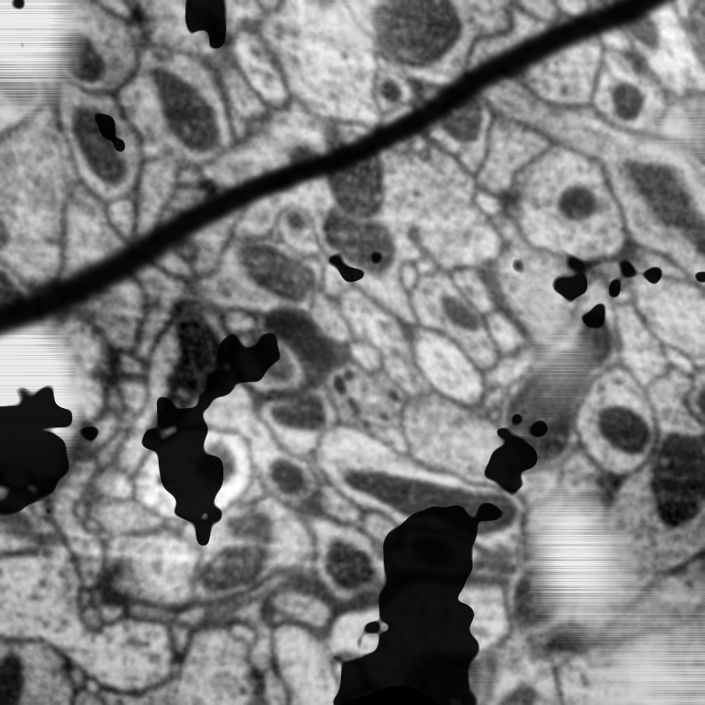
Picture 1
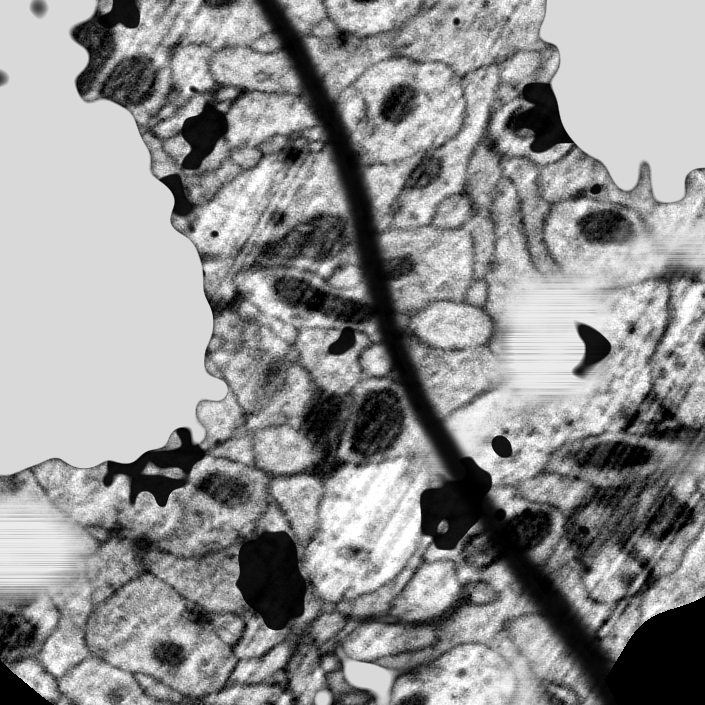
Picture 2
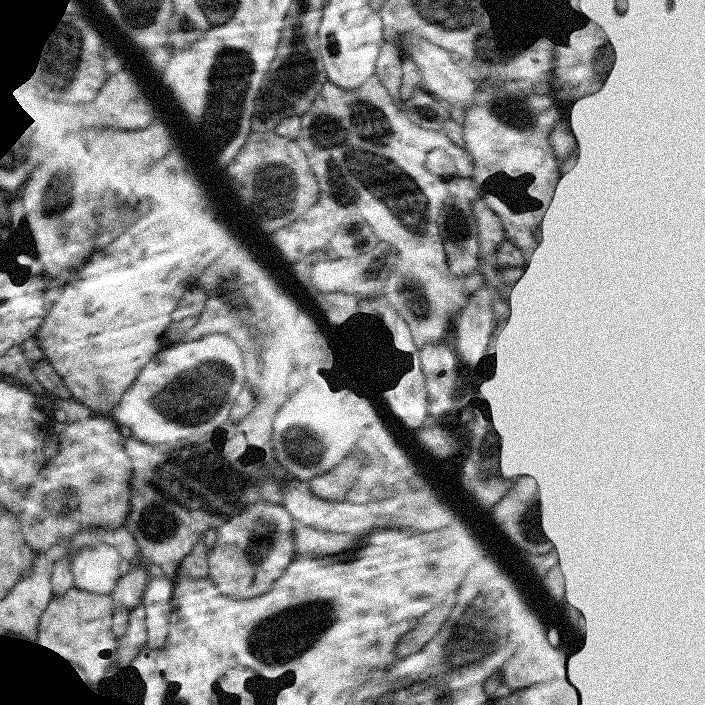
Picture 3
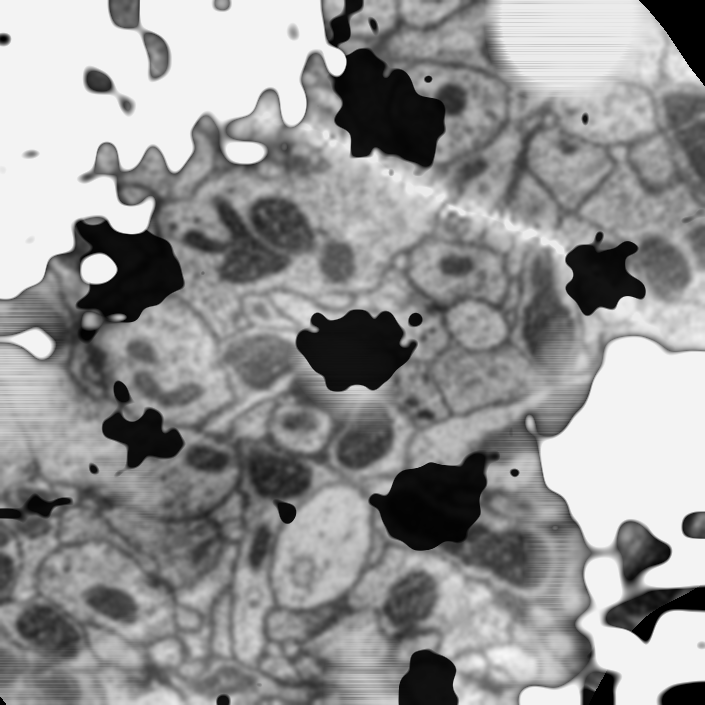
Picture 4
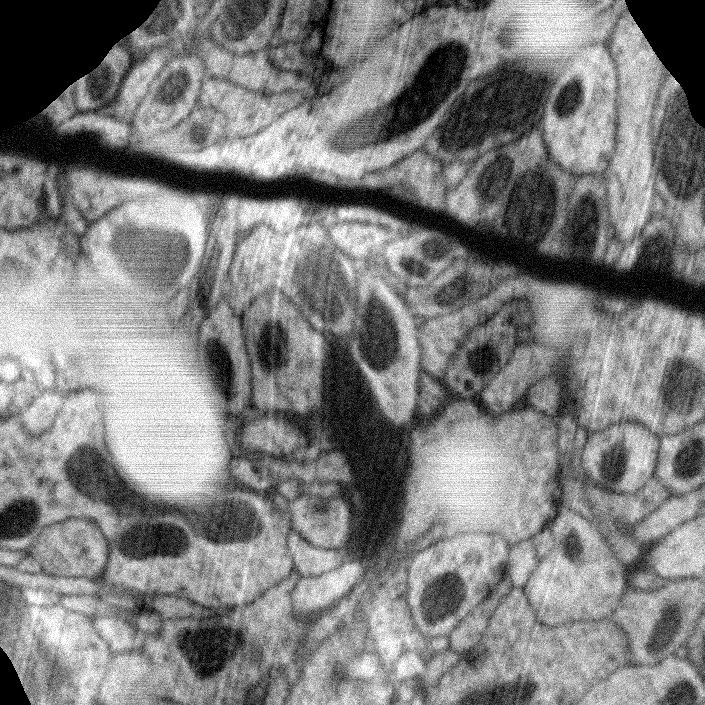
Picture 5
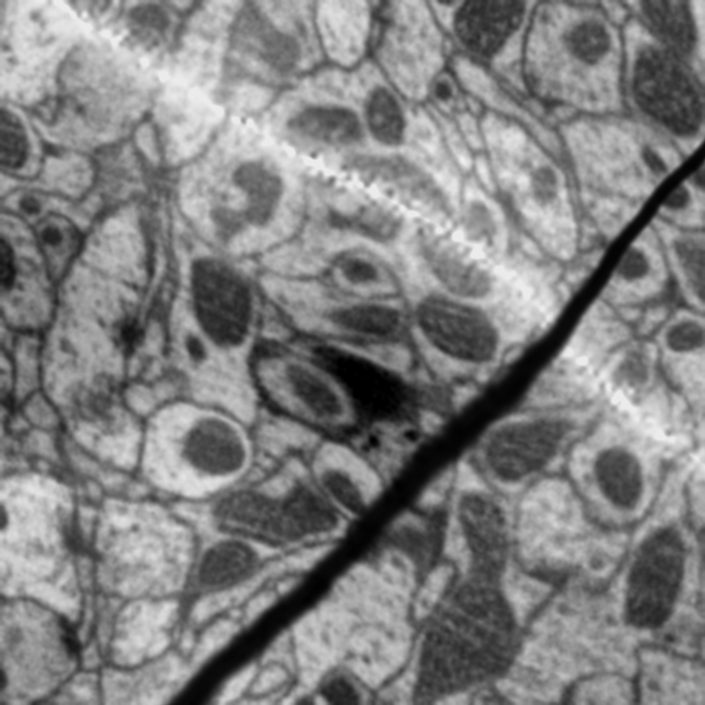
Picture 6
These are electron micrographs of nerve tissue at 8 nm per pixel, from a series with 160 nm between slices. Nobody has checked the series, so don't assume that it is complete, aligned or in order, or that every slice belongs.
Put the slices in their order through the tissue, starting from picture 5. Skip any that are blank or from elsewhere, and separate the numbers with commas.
5, 3, 6, 1, 4, 2

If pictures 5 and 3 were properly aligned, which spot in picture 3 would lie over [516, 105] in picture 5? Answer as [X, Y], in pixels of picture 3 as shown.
[304, 70]

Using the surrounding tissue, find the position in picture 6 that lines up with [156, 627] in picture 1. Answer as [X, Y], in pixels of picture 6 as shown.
[162, 602]

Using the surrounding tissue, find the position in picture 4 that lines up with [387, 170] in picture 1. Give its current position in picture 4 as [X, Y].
[311, 206]

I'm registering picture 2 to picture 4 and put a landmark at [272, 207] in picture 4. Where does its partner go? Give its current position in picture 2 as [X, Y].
[269, 198]

